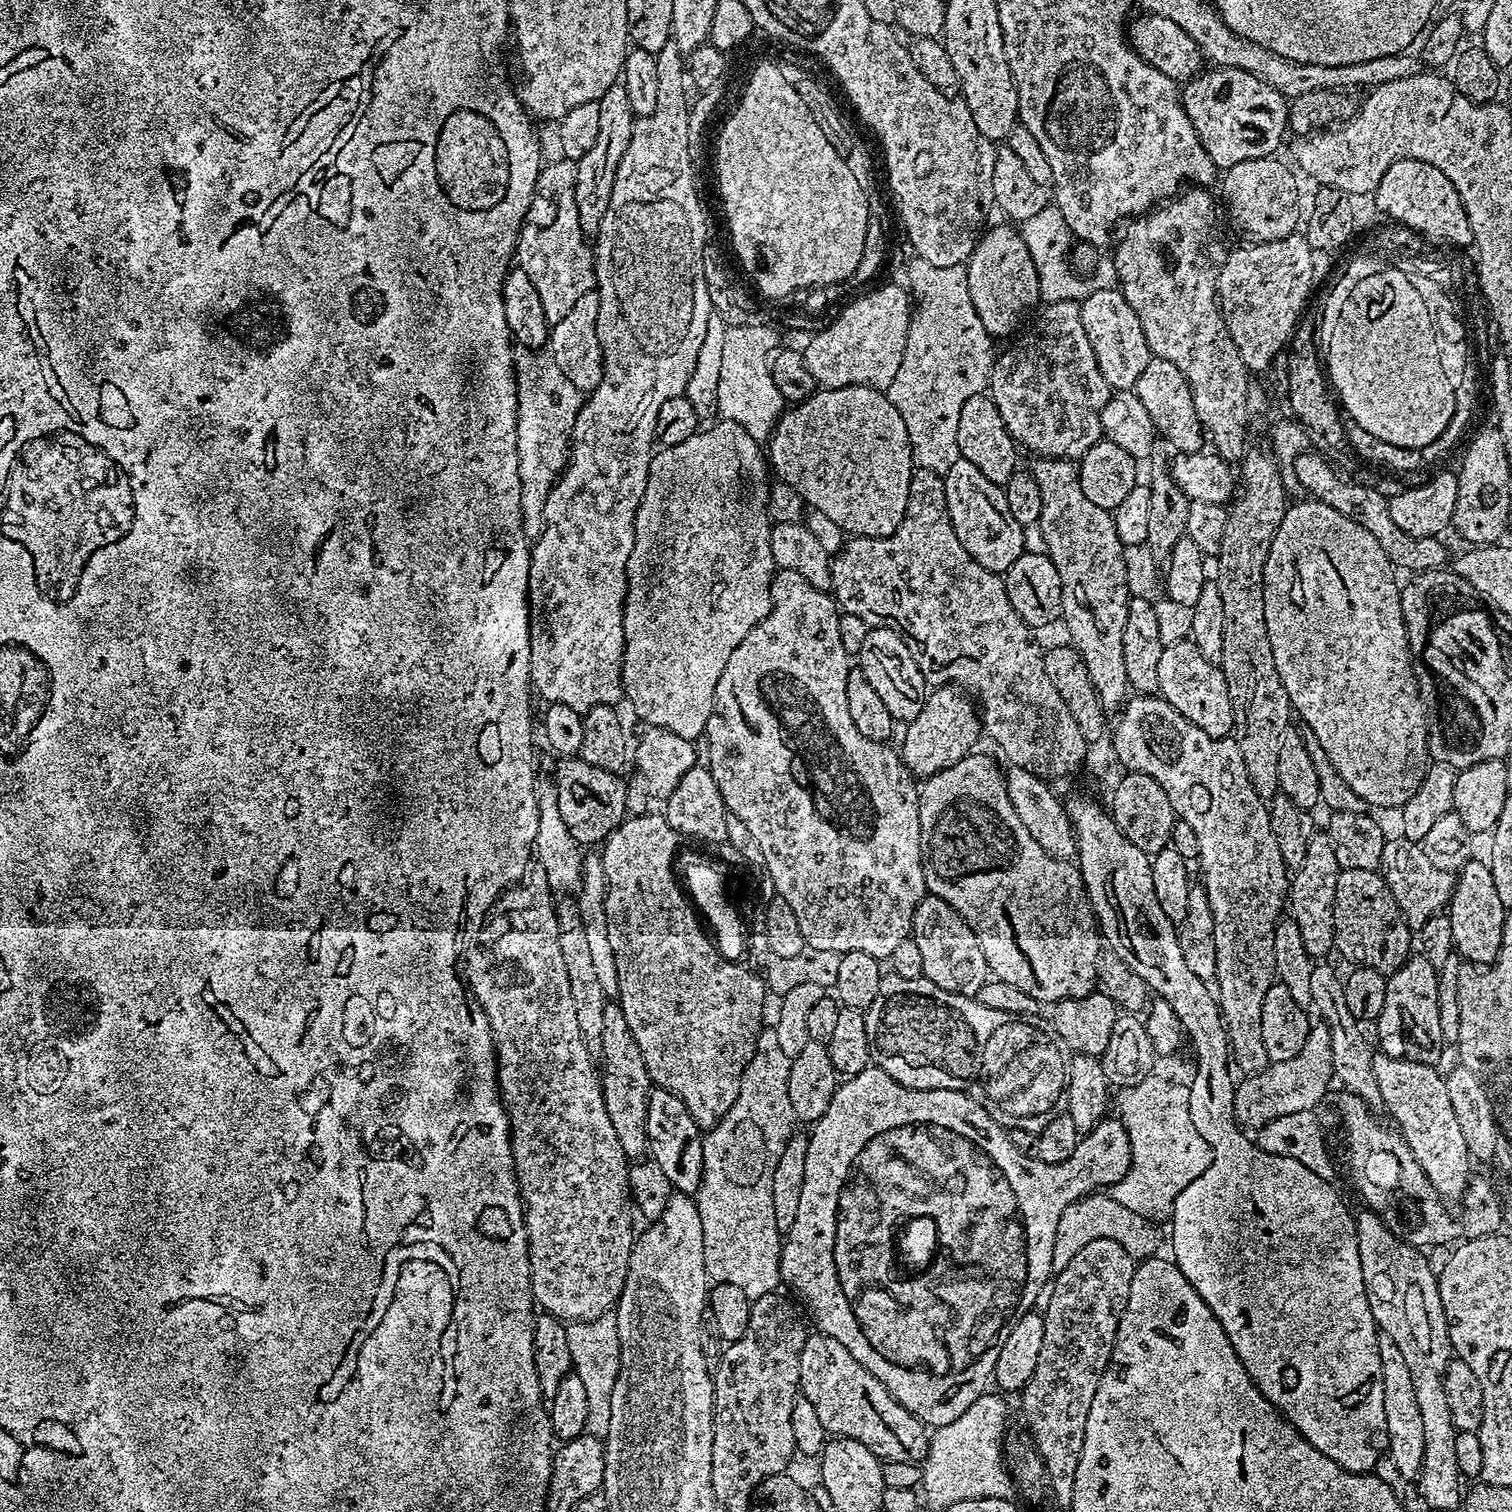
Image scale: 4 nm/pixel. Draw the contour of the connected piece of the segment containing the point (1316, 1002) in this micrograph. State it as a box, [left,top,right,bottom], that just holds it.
[1310,962,1384,1110]

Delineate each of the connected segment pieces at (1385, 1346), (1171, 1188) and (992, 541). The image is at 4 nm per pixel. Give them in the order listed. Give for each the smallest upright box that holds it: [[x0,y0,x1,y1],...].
[[1378,1335,1424,1482],[1110,1074,1212,1222],[943,459,1025,574]]

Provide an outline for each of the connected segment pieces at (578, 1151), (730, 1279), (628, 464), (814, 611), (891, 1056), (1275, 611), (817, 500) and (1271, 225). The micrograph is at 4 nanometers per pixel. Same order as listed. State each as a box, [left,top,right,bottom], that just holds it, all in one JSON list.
[[462,871,638,1322],[698,1027,797,1301],[528,42,714,714],[706,568,928,962],[864,974,1070,1133],[1264,498,1430,809],[766,386,914,536],[1220,157,1302,244]]

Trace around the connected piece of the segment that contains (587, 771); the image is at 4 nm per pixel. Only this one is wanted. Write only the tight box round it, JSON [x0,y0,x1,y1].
[555,758,628,846]

